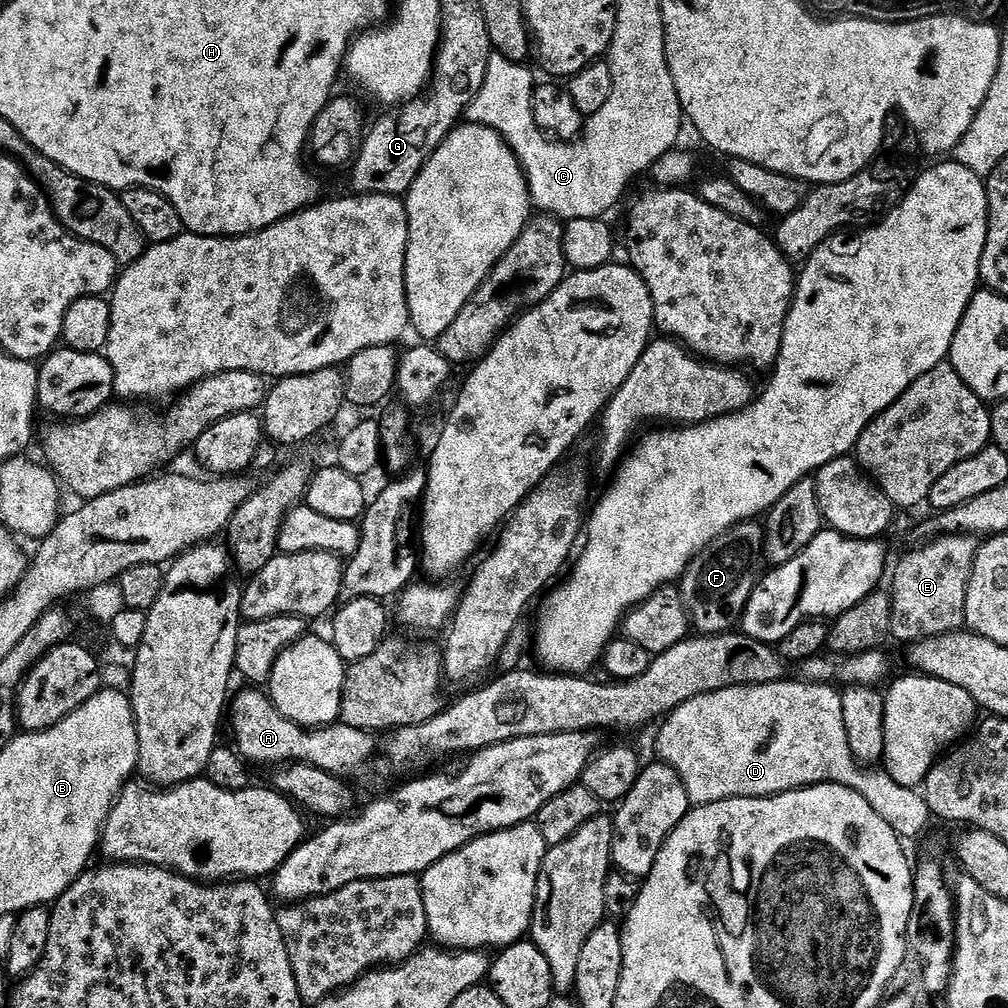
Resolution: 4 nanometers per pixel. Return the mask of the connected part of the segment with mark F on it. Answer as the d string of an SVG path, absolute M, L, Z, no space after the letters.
M751 519L742 524L735 524L724 535L707 544L688 565L687 572L679 581L679 595L684 607L688 609L691 627L697 633L718 636L733 631L741 623L752 591L760 583L766 568L766 528L763 523L756 523L760 522Z

